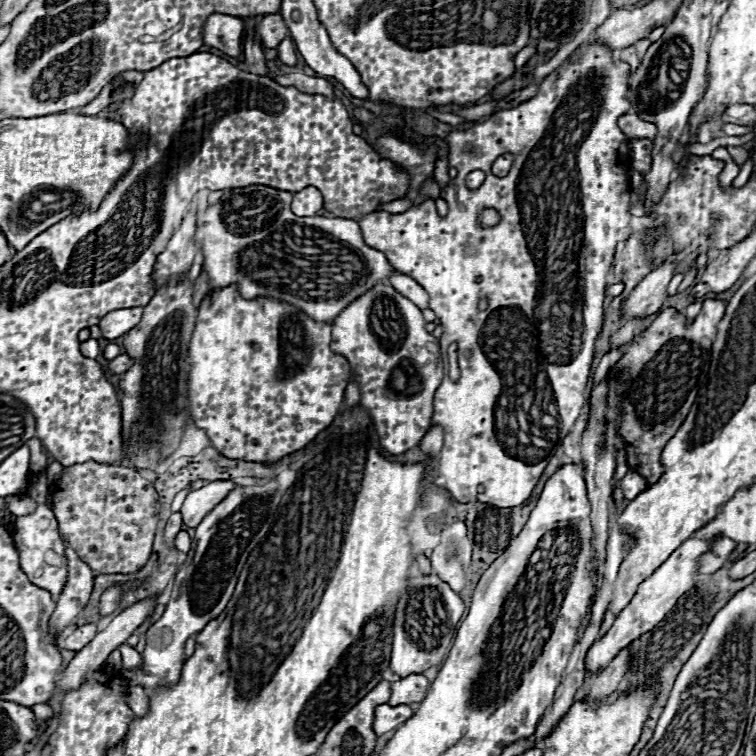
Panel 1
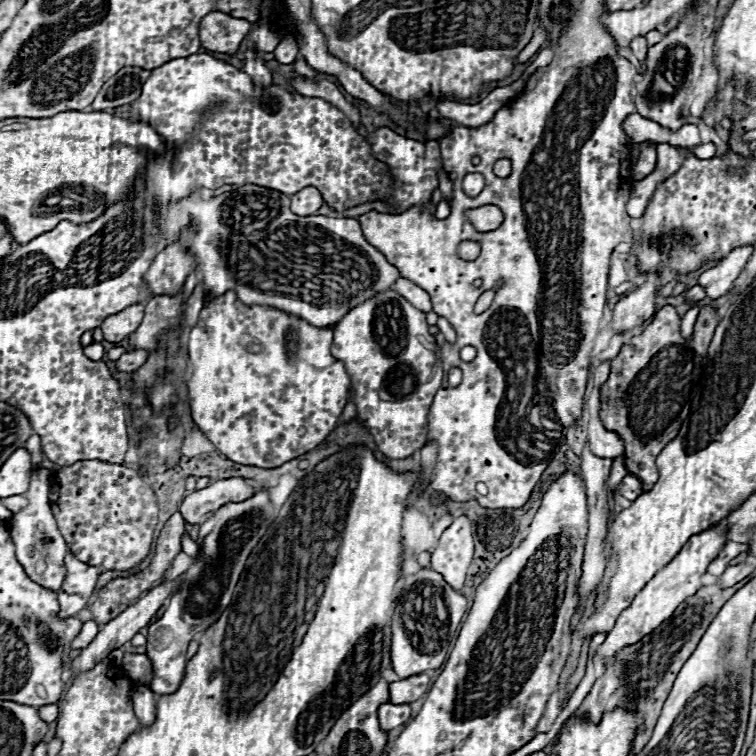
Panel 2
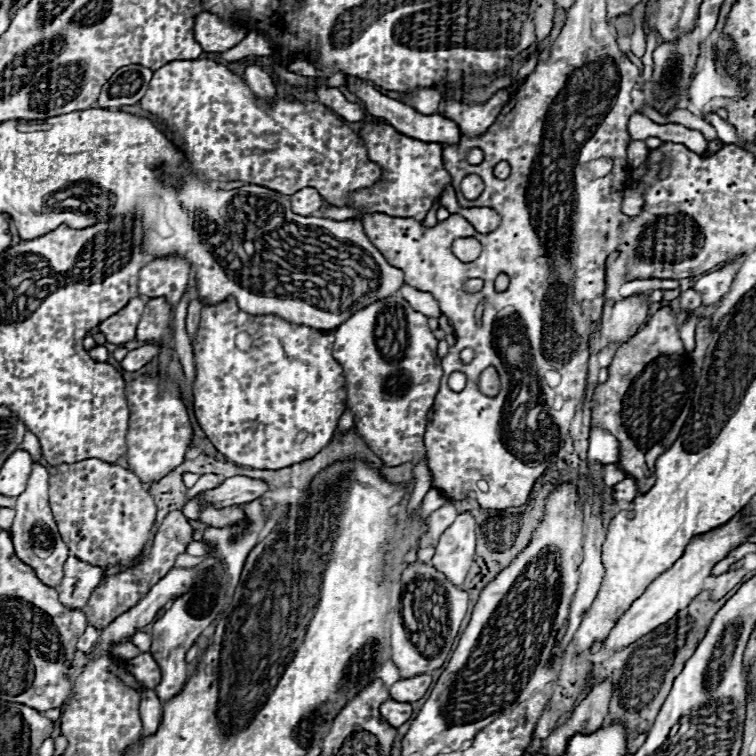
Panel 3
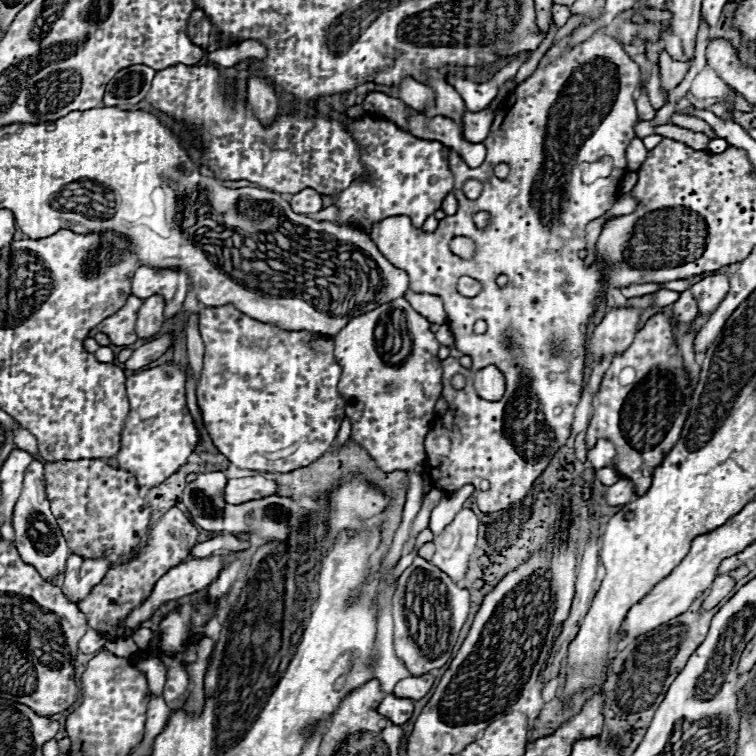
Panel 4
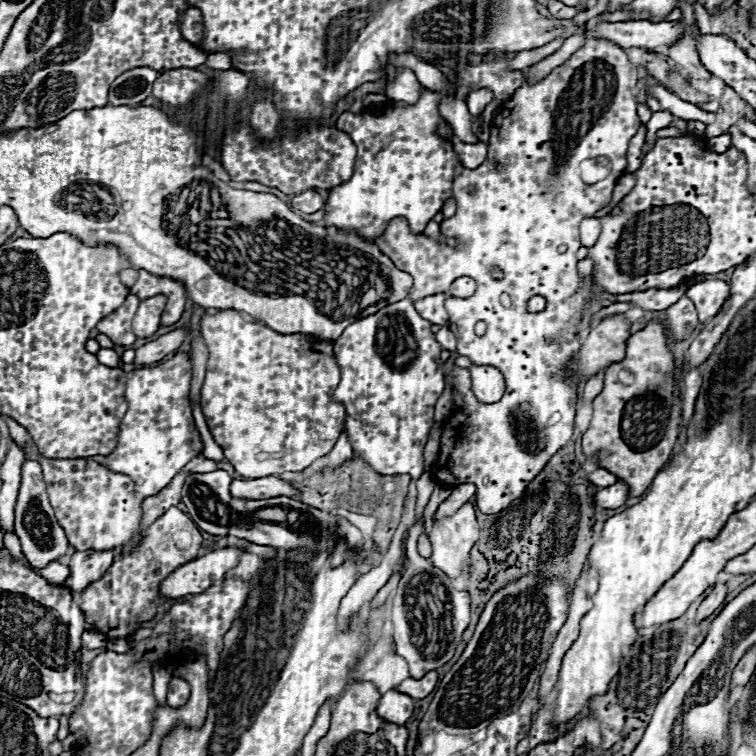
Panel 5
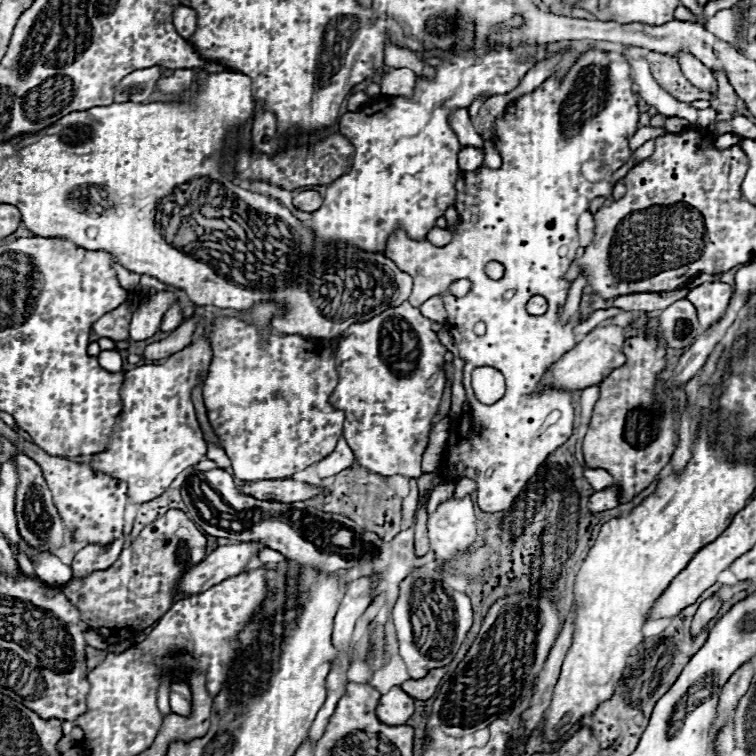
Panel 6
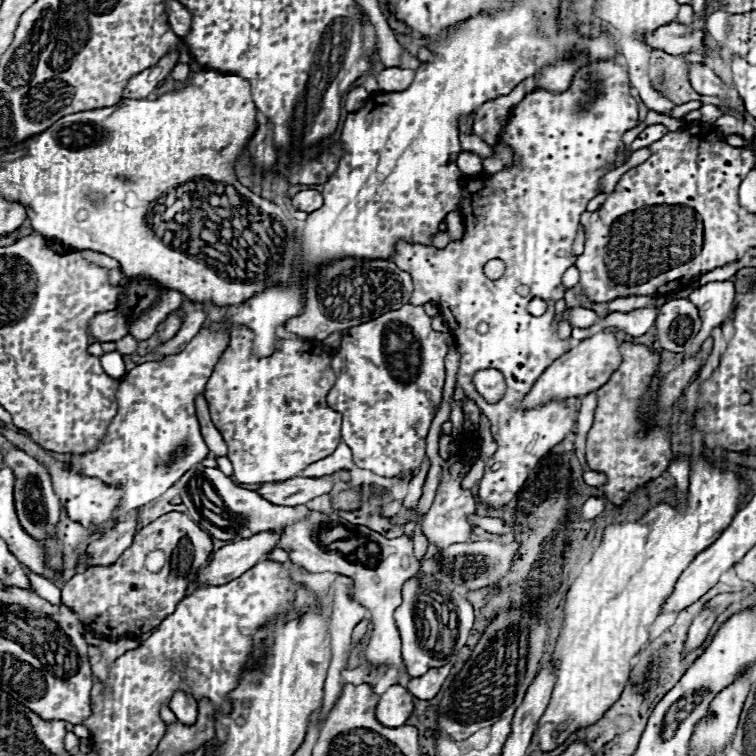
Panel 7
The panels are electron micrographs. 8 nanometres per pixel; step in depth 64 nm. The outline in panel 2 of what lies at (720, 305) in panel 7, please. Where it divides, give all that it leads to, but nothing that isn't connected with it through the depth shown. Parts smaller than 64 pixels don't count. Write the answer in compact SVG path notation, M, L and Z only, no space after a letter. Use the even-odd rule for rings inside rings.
M752 246L736 248L728 256L724 256L720 262L716 262L714 268L702 272L702 276L698 278L698 286L702 286L706 290L706 296L710 300L716 300L732 290L732 284L738 278L738 274L742 272L744 264L748 262L752 250L754 250Z

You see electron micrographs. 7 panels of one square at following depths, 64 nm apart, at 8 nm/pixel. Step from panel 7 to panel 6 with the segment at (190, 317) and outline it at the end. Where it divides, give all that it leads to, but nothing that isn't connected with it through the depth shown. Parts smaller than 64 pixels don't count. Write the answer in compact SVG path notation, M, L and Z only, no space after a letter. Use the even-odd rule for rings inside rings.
M192 316L192 318L184 320L184 322L182 322L170 336L166 336L164 340L146 346L144 358L146 358L146 360L160 360L160 358L168 358L170 354L176 354L176 352L184 350L184 348L192 342L192 334L194 334L194 330L196 330L196 322L198 322L198 318Z

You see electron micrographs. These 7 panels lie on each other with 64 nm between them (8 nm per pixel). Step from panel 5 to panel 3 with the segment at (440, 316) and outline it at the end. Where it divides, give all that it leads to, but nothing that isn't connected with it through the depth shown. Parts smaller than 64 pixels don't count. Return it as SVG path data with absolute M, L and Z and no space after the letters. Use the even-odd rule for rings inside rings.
M404 284L400 288L400 294L412 304L412 308L416 308L416 312L424 314L424 316L430 316L430 318L440 318L442 312L440 312L440 306L438 306L438 300L428 294L428 292L420 292L420 290L414 290L412 286Z

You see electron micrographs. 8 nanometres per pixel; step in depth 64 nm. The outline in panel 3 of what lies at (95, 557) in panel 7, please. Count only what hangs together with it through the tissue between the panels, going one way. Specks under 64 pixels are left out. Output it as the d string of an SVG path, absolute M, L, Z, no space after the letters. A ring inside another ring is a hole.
M68 556L64 564L64 578L58 586L60 602L68 608L80 610L88 602L94 588L100 584L104 572L106 570L100 566L84 564L82 560L76 560L76 556Z

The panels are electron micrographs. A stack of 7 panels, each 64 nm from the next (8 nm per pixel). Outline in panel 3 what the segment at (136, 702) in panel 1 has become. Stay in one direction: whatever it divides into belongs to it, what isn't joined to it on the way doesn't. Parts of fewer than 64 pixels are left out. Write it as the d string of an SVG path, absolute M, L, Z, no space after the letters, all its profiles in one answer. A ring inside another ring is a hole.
M142 690L142 700L140 700L140 716L142 716L142 736L152 736L152 732L158 730L160 720L162 720L162 702L156 696L154 690Z

